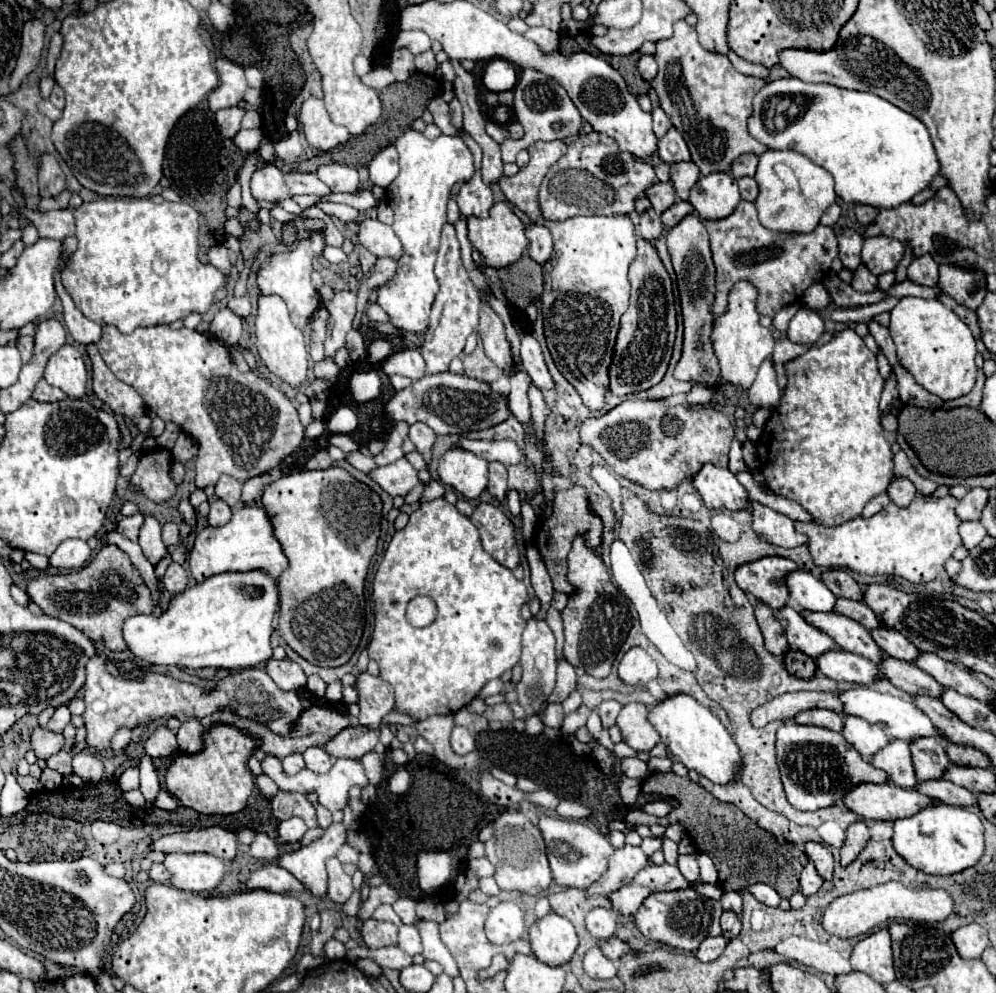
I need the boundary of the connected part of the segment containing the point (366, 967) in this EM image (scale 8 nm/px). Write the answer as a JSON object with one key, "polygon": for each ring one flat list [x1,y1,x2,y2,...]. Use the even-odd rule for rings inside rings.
{"polygon":[[358,959,358,961,356,961,356,967,358,967,364,975,374,975,374,977,380,977,380,975,382,975,380,965,378,965,376,961,372,961,372,959]]}

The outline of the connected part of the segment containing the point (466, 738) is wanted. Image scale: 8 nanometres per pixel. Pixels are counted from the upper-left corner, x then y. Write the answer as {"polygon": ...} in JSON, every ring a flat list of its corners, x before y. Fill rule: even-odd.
{"polygon":[[454,727,454,729,452,729,450,745,452,745,454,753,458,753,458,755,466,755,466,753,470,753,470,751,476,749,474,737,472,737,472,735,468,733,468,729,464,729,464,727]]}

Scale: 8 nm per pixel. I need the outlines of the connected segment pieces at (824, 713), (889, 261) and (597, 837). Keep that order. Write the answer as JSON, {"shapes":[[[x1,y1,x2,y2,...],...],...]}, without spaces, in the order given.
{"shapes":[[[828,709,800,711,800,715,796,715,796,723,818,725,818,727,826,727,826,729,832,729,832,731,842,731,842,727,844,727,842,717,836,715,834,711,828,711]],[[886,235,866,237,862,247,862,261,874,275,894,271,902,255,904,255,904,243]],[[538,813,538,829,546,843,546,855,550,861,552,877,560,887,590,887,608,867,608,859,614,855,614,847,600,831,590,829,586,823,574,819,554,819]]]}

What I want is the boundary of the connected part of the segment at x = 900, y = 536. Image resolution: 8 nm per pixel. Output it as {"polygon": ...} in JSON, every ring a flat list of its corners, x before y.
{"polygon":[[916,495,910,507,904,509,890,503,874,517,856,517,834,527,798,521,796,531,808,537,808,551,818,567,846,567,866,575,896,575,910,583,928,583,944,571,942,565,962,543,958,535,960,519,954,513,956,503,950,495,942,499]]}

